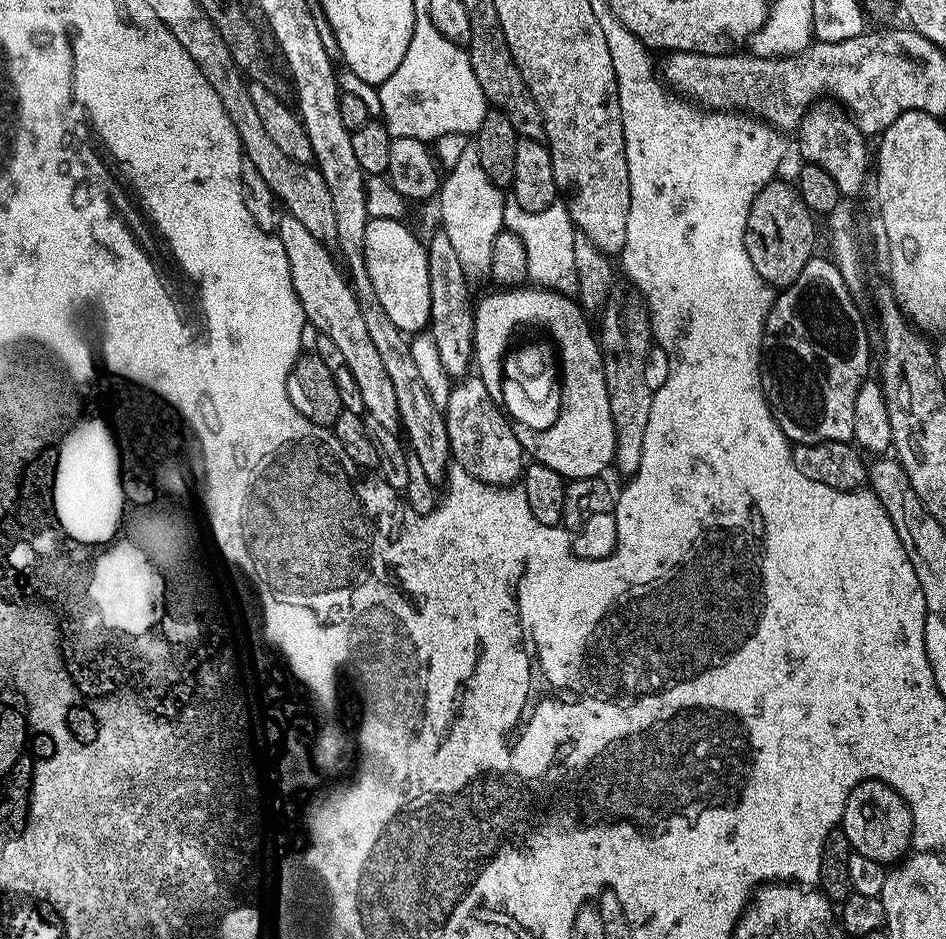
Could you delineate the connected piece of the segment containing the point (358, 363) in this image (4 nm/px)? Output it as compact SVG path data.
M287 214L283 215L280 219L278 235L284 247L284 257L287 258L292 267L292 285L300 299L305 321L311 327L313 324L317 328L315 330L317 333L328 336L330 342L334 342L334 346L338 346L338 350L342 350L342 358L346 362L346 366L350 366L350 374L354 374L354 382L358 382L358 388L364 402L364 412L368 416L378 418L378 422L382 422L382 426L395 429L400 420L395 387L391 384L390 376L386 372L386 364L382 362L378 348L374 346L373 339L370 338L370 332L366 330L365 319L362 316L362 310L359 309L359 302L349 277L345 275L342 268L342 273L340 273L339 266L332 261L332 256L328 253L330 251L329 245L324 244L318 238L314 238L314 234L310 234L310 230L306 230L306 226L302 226L302 222L298 222L298 218Z

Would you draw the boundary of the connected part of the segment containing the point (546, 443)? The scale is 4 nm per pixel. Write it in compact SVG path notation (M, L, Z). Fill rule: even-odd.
M517 286L496 291L500 292L483 297L484 316L479 319L480 349L475 351L475 359L484 356L484 348L488 348L488 320L540 320L556 332L560 344L564 344L564 360L568 360L568 396L560 424L556 424L552 432L544 432L544 436L540 436L539 463L558 470L558 474L569 481L601 475L605 471L603 468L615 461L616 435L600 342L594 335L593 325L592 328L588 325L589 317L573 297L539 286Z

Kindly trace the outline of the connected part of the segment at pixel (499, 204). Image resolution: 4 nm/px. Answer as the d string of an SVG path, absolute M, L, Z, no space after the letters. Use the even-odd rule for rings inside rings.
M469 142L459 155L458 162L446 172L438 193L439 223L443 231L450 234L454 250L458 250L458 262L462 262L462 270L469 281L487 281L491 277L490 258L494 254L494 238L498 238L498 234L505 231L505 197L505 193L498 186L494 186L490 178L486 178L486 170L482 170L482 158L478 158L478 146L475 142Z

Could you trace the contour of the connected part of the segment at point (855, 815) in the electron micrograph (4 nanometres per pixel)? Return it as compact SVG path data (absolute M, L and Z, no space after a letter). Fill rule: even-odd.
M862 780L849 788L845 795L842 830L853 852L892 866L909 855L912 848L912 811L890 785L881 780Z

